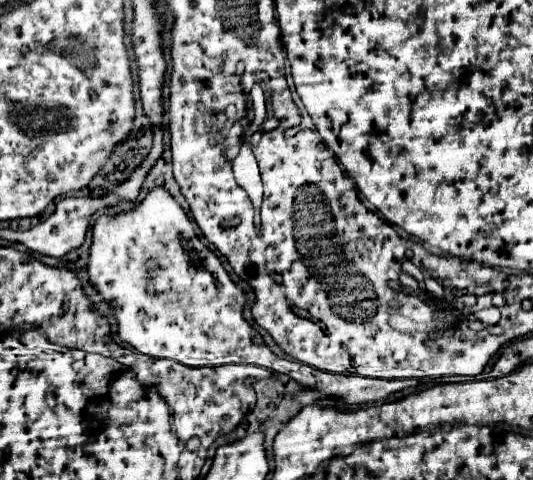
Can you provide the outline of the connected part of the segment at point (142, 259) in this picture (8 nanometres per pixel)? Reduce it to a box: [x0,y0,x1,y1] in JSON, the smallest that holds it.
[86,187,372,405]

